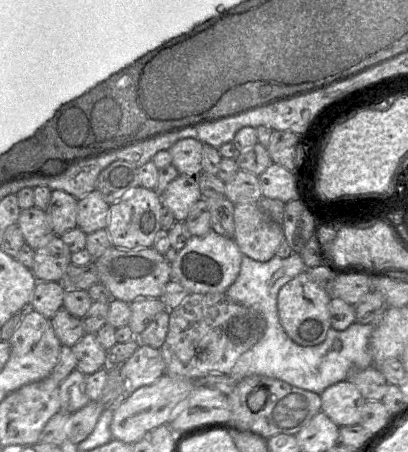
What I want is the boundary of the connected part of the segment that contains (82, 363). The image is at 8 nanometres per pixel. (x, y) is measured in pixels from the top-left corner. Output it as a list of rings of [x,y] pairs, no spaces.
[[[86,333],[72,350],[76,358],[76,369],[85,376],[104,368],[107,350],[99,343],[96,333]]]

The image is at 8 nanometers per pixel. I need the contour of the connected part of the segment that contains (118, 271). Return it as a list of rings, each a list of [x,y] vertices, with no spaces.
[[[111,246],[94,262],[99,282],[106,286],[113,299],[127,303],[140,298],[161,298],[166,284],[172,279],[171,263],[153,247],[121,249]]]

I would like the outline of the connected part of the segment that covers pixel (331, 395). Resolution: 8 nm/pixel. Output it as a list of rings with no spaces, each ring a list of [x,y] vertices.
[[[344,380],[333,384],[320,397],[321,411],[338,427],[360,424],[366,400],[353,383]]]

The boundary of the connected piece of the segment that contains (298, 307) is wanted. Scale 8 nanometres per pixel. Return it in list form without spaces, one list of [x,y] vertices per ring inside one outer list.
[[[307,268],[287,282],[279,290],[277,299],[279,320],[287,335],[301,346],[322,343],[331,328],[330,301],[330,294],[309,277]]]

